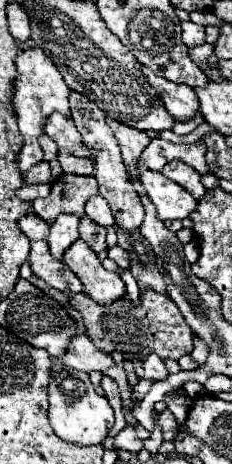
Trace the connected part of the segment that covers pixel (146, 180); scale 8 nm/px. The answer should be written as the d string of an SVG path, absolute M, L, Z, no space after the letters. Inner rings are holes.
M144 170L140 174L140 182L146 188L150 200L154 202L160 220L184 220L198 206L198 200L190 192L186 192L180 184L174 184L160 172Z

